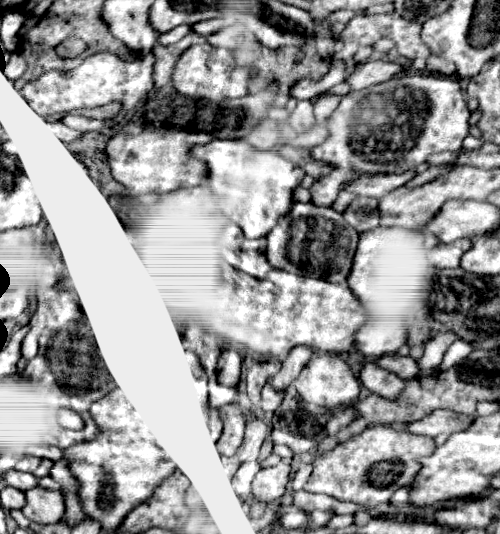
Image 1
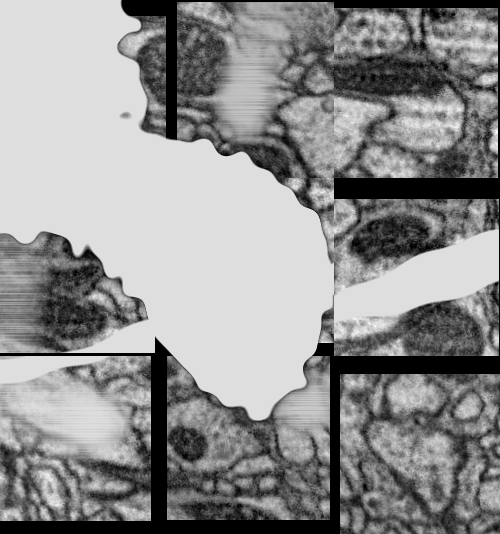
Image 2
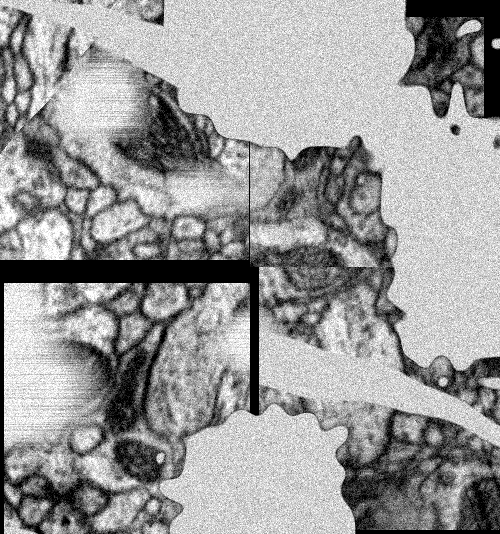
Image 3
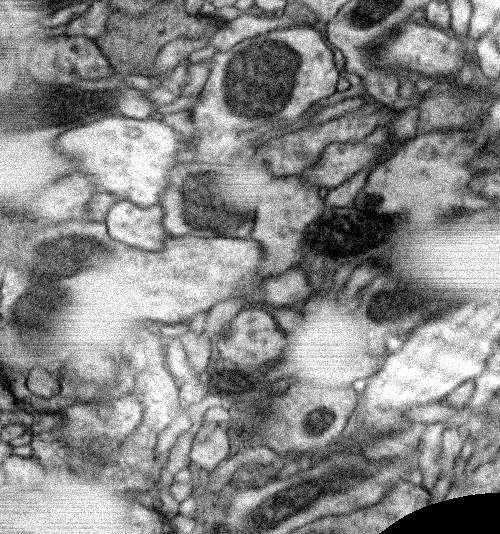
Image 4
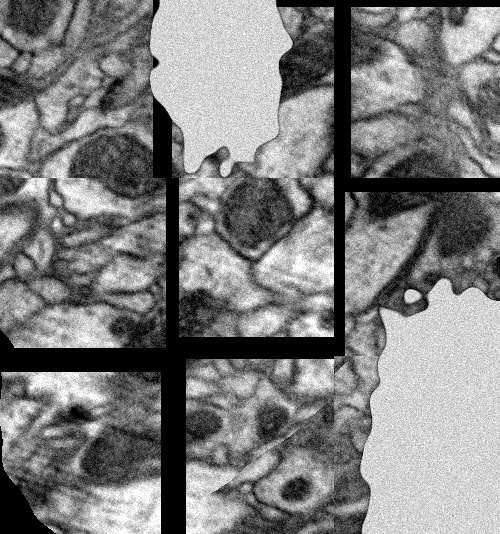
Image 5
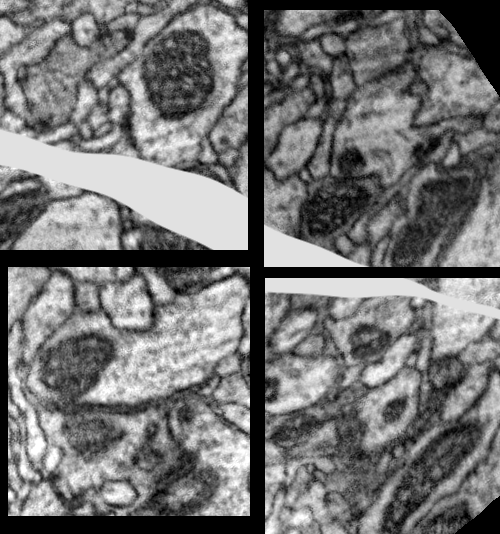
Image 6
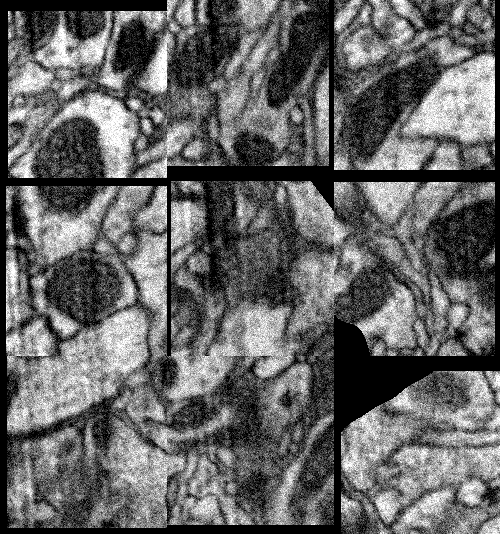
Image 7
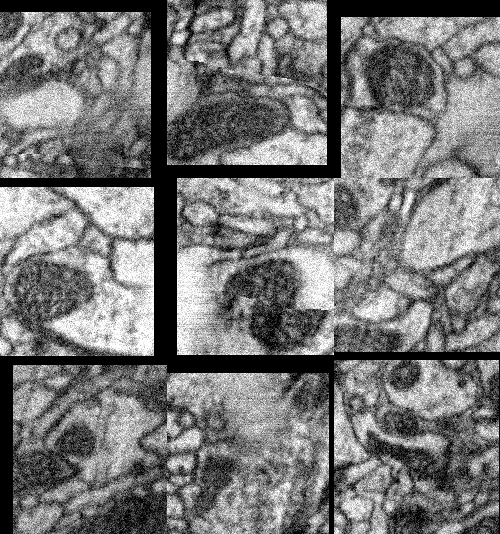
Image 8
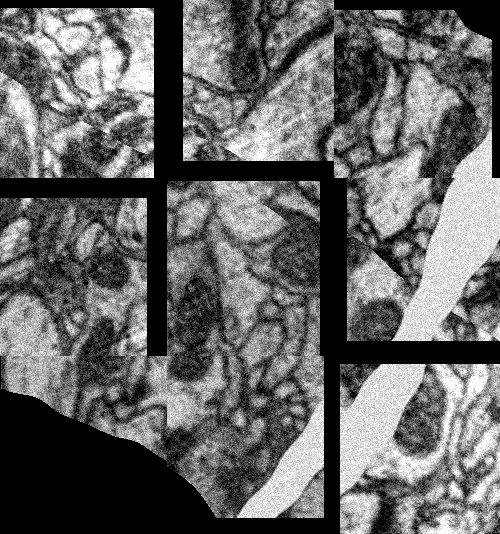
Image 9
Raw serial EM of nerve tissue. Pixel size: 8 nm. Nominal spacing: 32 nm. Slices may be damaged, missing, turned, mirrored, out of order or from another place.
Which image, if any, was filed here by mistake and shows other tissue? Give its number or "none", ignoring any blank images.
3

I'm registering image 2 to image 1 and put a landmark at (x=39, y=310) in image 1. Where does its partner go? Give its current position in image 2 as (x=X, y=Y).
(x=490, y=296)

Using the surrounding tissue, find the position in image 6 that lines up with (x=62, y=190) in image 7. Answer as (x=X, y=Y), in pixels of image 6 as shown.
(x=171, y=103)

